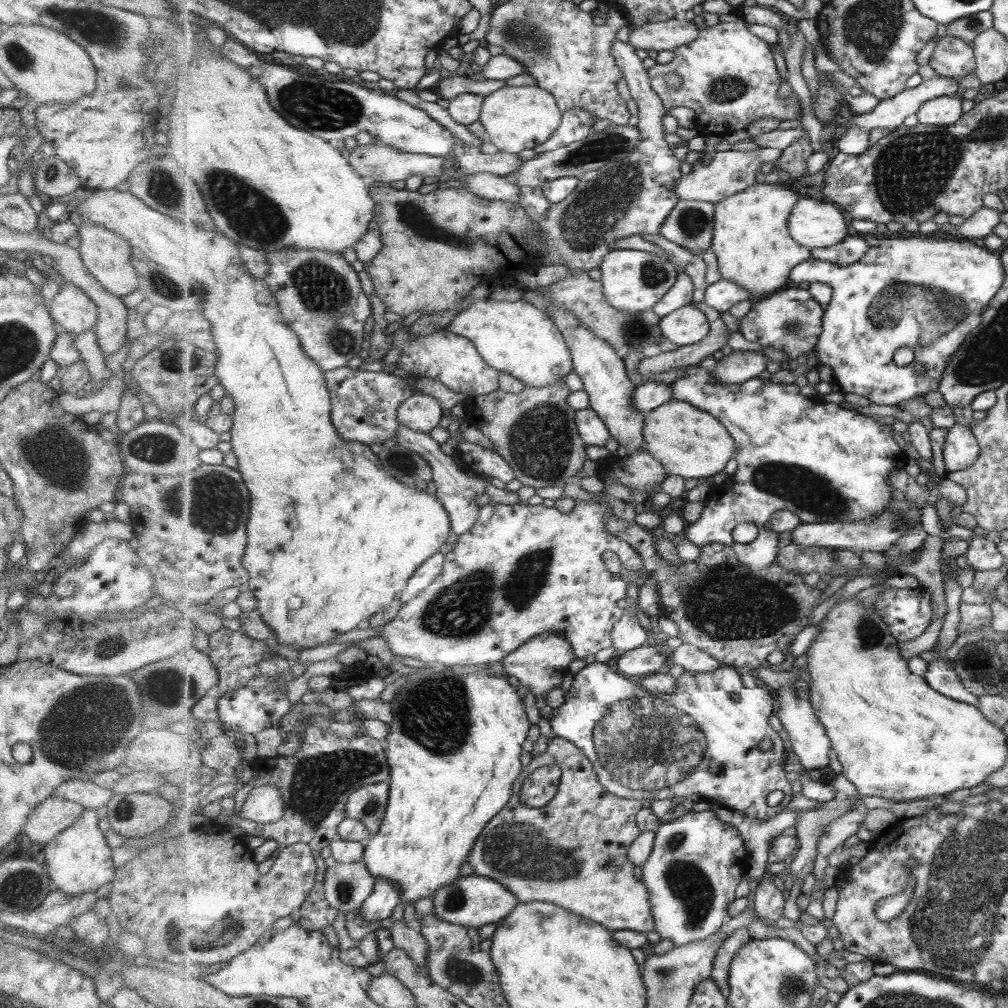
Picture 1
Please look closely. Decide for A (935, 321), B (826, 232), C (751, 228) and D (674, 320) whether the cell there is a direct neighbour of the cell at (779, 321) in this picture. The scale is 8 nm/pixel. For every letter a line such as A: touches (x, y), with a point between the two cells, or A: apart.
A: touches (822, 329)
B: apart
C: touches (772, 293)
D: apart

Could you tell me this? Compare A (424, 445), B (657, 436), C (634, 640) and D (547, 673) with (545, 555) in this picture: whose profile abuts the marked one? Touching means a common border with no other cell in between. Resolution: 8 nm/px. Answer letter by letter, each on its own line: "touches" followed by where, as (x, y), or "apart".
A: touches (474, 522)
B: apart
C: touches (614, 626)
D: touches (542, 634)

